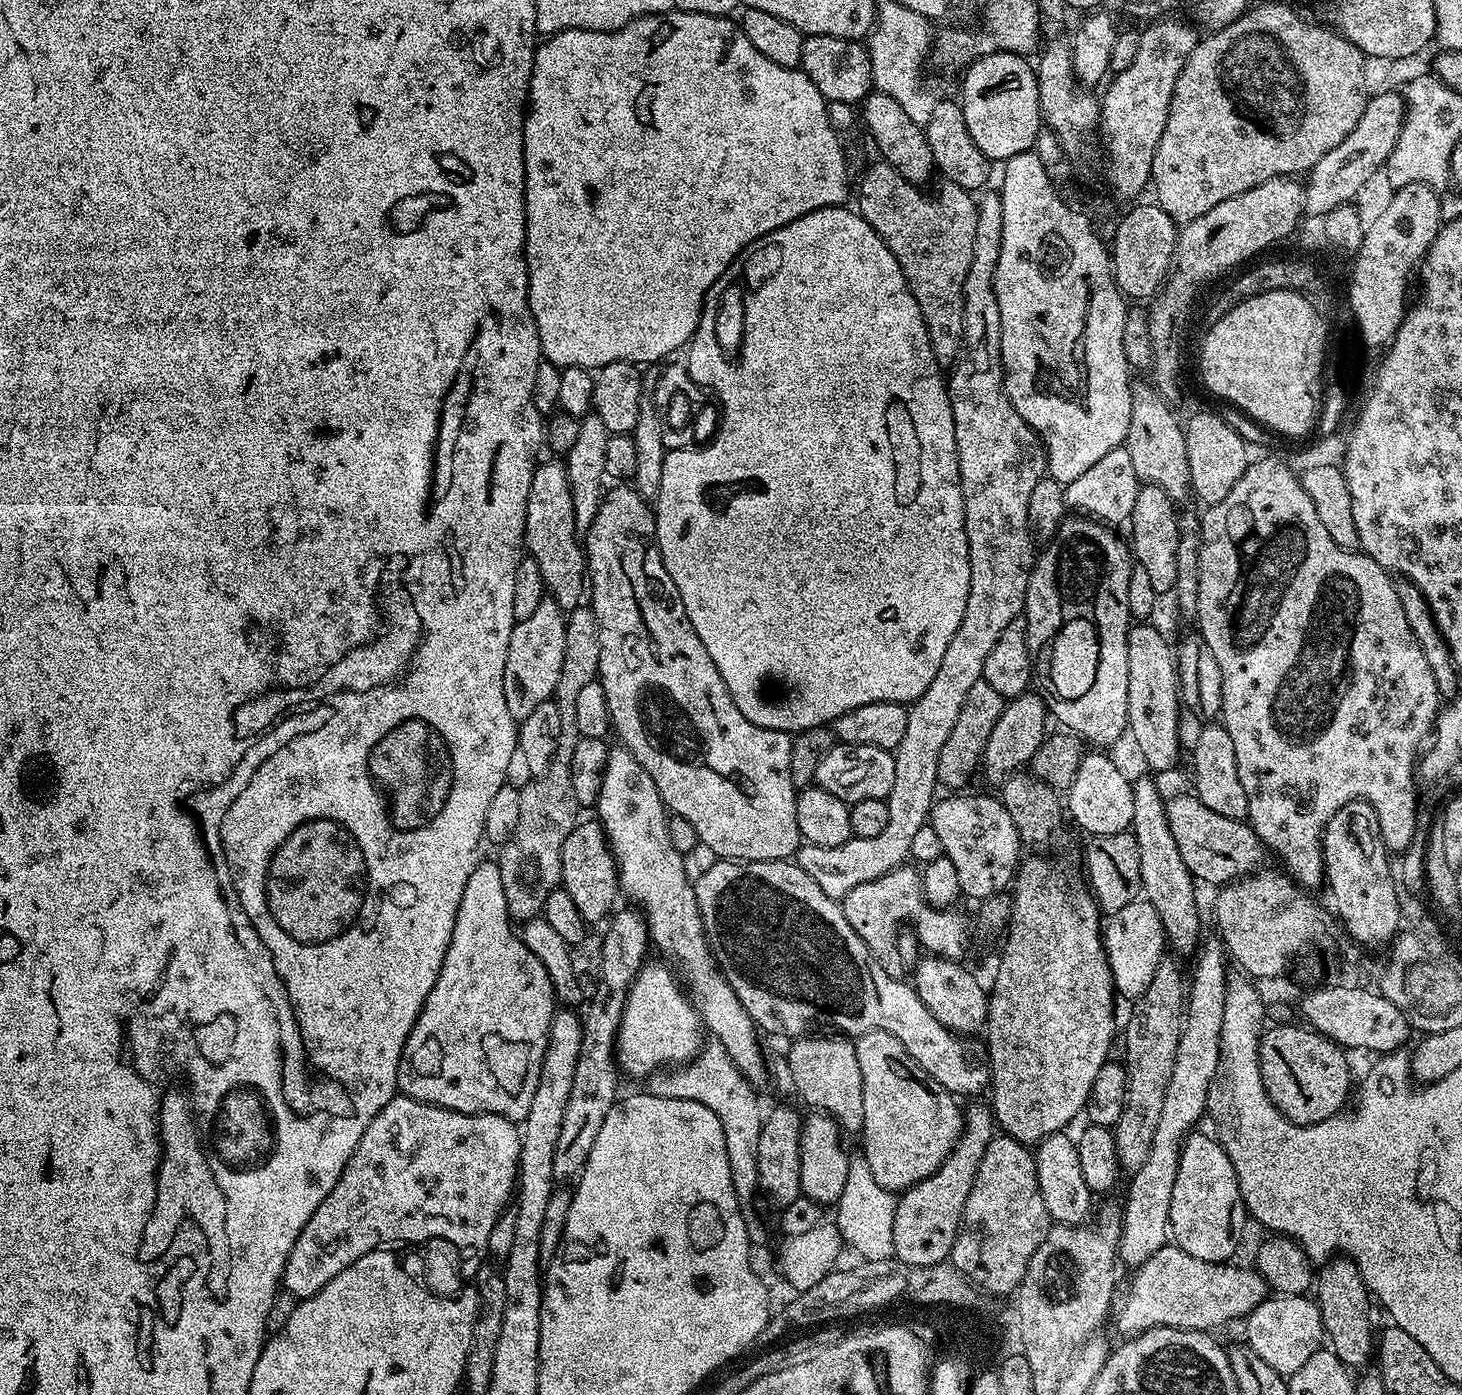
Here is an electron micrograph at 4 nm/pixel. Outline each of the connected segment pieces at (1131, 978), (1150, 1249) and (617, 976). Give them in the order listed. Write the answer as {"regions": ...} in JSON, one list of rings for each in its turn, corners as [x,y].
{"regions":[[[[1146,898],[1122,906],[1122,910],[1111,913],[1102,928],[1104,953],[1108,956],[1108,965],[1112,971],[1113,989],[1129,1002],[1135,1002],[1146,994],[1150,982],[1154,982],[1154,970],[1158,970],[1160,961],[1165,959],[1166,933],[1158,910]]],[[[1223,943],[1208,944],[1199,949],[1196,973],[1191,973],[1190,987],[1186,992],[1184,1029],[1180,1032],[1178,1054],[1174,1062],[1174,1074],[1170,1074],[1170,1086],[1166,1088],[1166,1103],[1158,1118],[1158,1130],[1150,1146],[1150,1158],[1142,1170],[1131,1173],[1128,1197],[1122,1200],[1124,1229],[1120,1235],[1118,1256],[1131,1266],[1139,1266],[1162,1250],[1169,1243],[1170,1198],[1174,1198],[1174,1178],[1178,1178],[1180,1149],[1194,1126],[1210,1108],[1212,1085],[1220,1071],[1220,1035],[1223,1015],[1226,1014],[1226,990],[1229,977],[1224,976],[1226,949]]],[[[639,911],[618,912],[607,921],[608,933],[602,936],[602,974],[595,997],[589,1003],[593,1004],[582,1012],[582,1050],[578,1050],[578,1066],[574,1066],[574,1082],[570,1085],[562,1131],[558,1133],[558,1147],[554,1149],[554,1178],[557,1182],[575,1181],[583,1172],[590,1150],[594,1150],[594,1138],[598,1138],[606,1114],[610,1114],[618,1099],[616,1035],[622,1022],[628,988],[644,967],[648,948],[650,952],[648,925],[644,923],[643,915]]]]}

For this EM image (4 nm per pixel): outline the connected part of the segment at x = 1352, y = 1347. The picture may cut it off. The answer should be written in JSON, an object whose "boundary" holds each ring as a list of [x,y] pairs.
{"boundary":[[[1333,1258],[1327,1261],[1327,1263],[1325,1263],[1323,1267],[1319,1269],[1318,1279],[1315,1281],[1314,1284],[1314,1292],[1317,1292],[1317,1294],[1315,1293],[1314,1299],[1316,1303],[1320,1306],[1322,1322],[1324,1323],[1324,1335],[1326,1337],[1327,1343],[1330,1345],[1330,1351],[1332,1351],[1334,1355],[1338,1357],[1339,1360],[1341,1360],[1342,1363],[1348,1365],[1349,1369],[1357,1370],[1356,1368],[1360,1367],[1360,1369],[1363,1369],[1365,1367],[1365,1365],[1363,1366],[1363,1364],[1366,1363],[1367,1360],[1371,1358],[1371,1356],[1373,1359],[1374,1356],[1374,1332],[1372,1336],[1372,1304],[1374,1308],[1374,1300],[1368,1291],[1368,1287],[1366,1286],[1366,1282],[1362,1278],[1362,1274],[1360,1273],[1358,1266],[1354,1263],[1353,1260],[1347,1258]]]}

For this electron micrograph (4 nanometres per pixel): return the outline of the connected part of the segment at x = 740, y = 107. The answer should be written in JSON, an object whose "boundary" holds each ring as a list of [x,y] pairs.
{"boundary":[[[673,10],[673,11],[671,11],[671,12],[655,12],[655,13],[654,13],[654,14],[650,14],[650,15],[649,15],[649,16],[639,16],[639,17],[638,17],[638,19],[637,19],[637,20],[631,20],[631,21],[630,21],[630,23],[629,23],[629,24],[627,24],[627,25],[626,25],[626,26],[622,26],[622,27],[621,27],[621,28],[619,28],[619,29],[618,29],[618,30],[614,30],[614,31],[613,31],[613,32],[599,32],[599,31],[598,31],[598,30],[582,30],[582,29],[581,29],[581,28],[564,28],[564,29],[562,29],[562,30],[561,30],[561,31],[560,31],[560,32],[555,32],[555,34],[554,34],[554,35],[553,35],[553,36],[549,36],[549,37],[547,37],[547,38],[544,38],[544,39],[541,39],[541,40],[540,40],[540,41],[539,41],[539,43],[537,43],[537,46],[536,46],[536,53],[535,53],[535,54],[534,54],[534,62],[533,62],[533,63],[532,63],[532,77],[531,77],[531,78],[530,78],[530,90],[529,90],[529,91],[528,91],[528,107],[527,107],[527,109],[526,109],[526,115],[525,115],[525,117],[524,117],[524,201],[525,201],[525,202],[526,202],[526,242],[525,242],[525,243],[524,243],[524,257],[525,257],[525,258],[526,258],[526,262],[527,262],[527,263],[528,263],[528,309],[530,309],[530,310],[531,310],[531,311],[532,311],[532,317],[533,317],[533,318],[534,318],[534,322],[535,322],[535,323],[536,323],[536,333],[537,333],[537,334],[538,334],[538,338],[539,338],[539,339],[540,339],[540,351],[541,351],[541,353],[542,353],[542,356],[543,356],[543,359],[544,359],[544,360],[545,360],[545,361],[548,361],[548,362],[550,362],[550,363],[552,363],[552,364],[555,364],[555,365],[556,365],[556,366],[557,366],[557,367],[558,367],[558,368],[559,368],[559,369],[562,369],[562,368],[569,368],[569,367],[570,367],[570,366],[578,366],[578,367],[579,367],[579,368],[586,368],[586,369],[589,369],[589,370],[599,370],[599,369],[600,369],[600,368],[601,368],[601,367],[602,367],[602,366],[606,366],[606,365],[607,365],[607,364],[609,364],[609,363],[610,363],[610,362],[622,362],[622,361],[623,361],[623,360],[627,360],[627,361],[628,361],[628,363],[630,363],[630,364],[635,364],[635,365],[637,365],[637,366],[647,366],[647,365],[650,365],[650,364],[657,364],[657,365],[659,365],[659,364],[660,364],[660,363],[661,363],[661,362],[664,362],[664,361],[667,361],[667,360],[668,360],[668,359],[669,359],[669,357],[671,357],[671,356],[668,356],[668,355],[670,355],[670,354],[671,354],[671,352],[676,352],[676,351],[678,351],[678,350],[679,350],[679,348],[680,348],[680,351],[681,351],[681,349],[683,349],[683,348],[684,348],[684,347],[685,347],[685,345],[687,345],[687,343],[688,343],[688,341],[689,341],[689,340],[691,340],[691,339],[692,339],[692,335],[693,335],[693,334],[694,334],[694,330],[695,330],[695,329],[696,329],[696,327],[697,327],[697,326],[698,326],[698,318],[699,318],[699,317],[700,317],[700,315],[701,315],[701,314],[702,314],[702,310],[703,310],[703,309],[704,309],[704,299],[705,299],[705,298],[706,298],[706,294],[707,294],[707,293],[708,293],[708,292],[709,292],[709,291],[710,291],[710,290],[711,290],[711,289],[712,289],[712,288],[714,288],[714,287],[717,287],[717,285],[719,285],[719,284],[720,284],[720,283],[721,283],[721,282],[720,282],[720,281],[719,281],[719,280],[720,280],[720,275],[722,275],[722,274],[723,274],[723,272],[724,272],[724,271],[726,271],[726,270],[727,270],[727,268],[728,268],[728,267],[730,267],[730,266],[731,266],[731,264],[732,264],[732,263],[734,263],[734,262],[735,262],[735,260],[736,260],[736,255],[738,255],[738,256],[737,256],[737,260],[738,260],[738,257],[739,257],[739,256],[740,256],[740,255],[741,255],[741,253],[743,253],[743,252],[744,252],[744,251],[745,251],[745,250],[748,250],[748,249],[751,249],[751,248],[752,248],[752,247],[753,247],[753,245],[755,245],[755,243],[756,243],[756,241],[757,241],[757,240],[759,240],[759,239],[760,239],[760,237],[761,237],[761,236],[765,236],[765,235],[766,235],[766,234],[770,234],[770,233],[771,233],[771,232],[773,232],[773,231],[774,231],[774,230],[778,230],[778,229],[779,229],[779,228],[781,228],[781,227],[782,227],[782,226],[786,226],[786,225],[787,225],[787,224],[789,224],[789,223],[790,223],[790,222],[794,222],[794,221],[795,221],[795,220],[797,220],[797,219],[798,219],[798,218],[802,218],[802,217],[803,217],[803,216],[805,216],[805,215],[806,215],[806,214],[810,214],[810,213],[811,213],[811,212],[813,212],[813,211],[814,211],[814,210],[818,210],[818,209],[819,209],[819,208],[835,208],[835,207],[837,207],[837,206],[840,206],[840,205],[843,205],[843,204],[844,204],[844,203],[845,203],[845,201],[847,201],[847,200],[844,200],[844,199],[846,199],[846,198],[847,198],[847,196],[848,196],[848,160],[847,160],[847,158],[846,158],[846,157],[844,157],[844,148],[843,148],[843,146],[842,146],[842,145],[840,145],[840,140],[842,140],[842,136],[841,136],[841,133],[839,133],[839,132],[837,132],[837,131],[836,131],[836,127],[835,127],[835,126],[834,126],[834,125],[832,125],[832,123],[831,123],[831,122],[830,122],[830,118],[829,118],[829,117],[828,117],[828,101],[827,101],[827,100],[825,100],[825,99],[824,99],[824,95],[822,95],[822,94],[821,94],[821,92],[820,92],[820,91],[819,91],[819,90],[818,90],[818,86],[814,86],[814,82],[810,82],[810,78],[809,78],[809,77],[808,77],[808,75],[806,75],[806,74],[805,74],[805,73],[804,73],[804,71],[803,71],[803,70],[801,70],[801,69],[800,69],[800,68],[799,68],[799,67],[794,67],[794,68],[787,68],[787,67],[786,67],[786,66],[782,66],[782,65],[781,65],[781,64],[779,64],[779,63],[778,63],[778,62],[770,62],[770,58],[766,58],[766,54],[758,54],[758,50],[757,50],[757,49],[756,49],[756,47],[755,47],[755,46],[754,46],[754,42],[750,42],[750,38],[746,38],[746,34],[745,34],[745,33],[744,33],[744,29],[743,29],[743,27],[741,27],[741,25],[740,25],[740,24],[739,24],[739,23],[737,23],[737,21],[736,21],[736,24],[735,24],[735,22],[734,22],[734,21],[735,21],[735,19],[732,19],[732,18],[729,18],[729,17],[727,17],[727,16],[711,16],[711,15],[710,15],[710,14],[694,14],[694,13],[693,13],[693,12],[681,12],[681,11],[679,11],[679,10]]]}

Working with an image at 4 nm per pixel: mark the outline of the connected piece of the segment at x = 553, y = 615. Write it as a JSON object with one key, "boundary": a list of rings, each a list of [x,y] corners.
{"boundary":[[[546,598],[538,602],[530,618],[518,620],[512,627],[503,670],[503,693],[506,708],[517,722],[524,720],[536,706],[551,699],[556,691],[565,657],[565,619],[559,605]]]}

